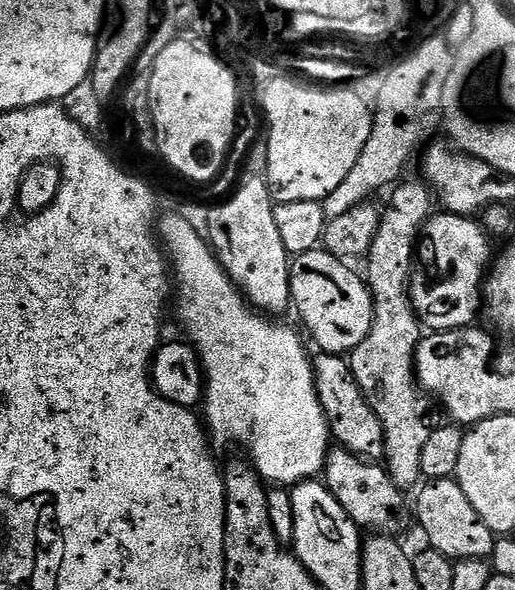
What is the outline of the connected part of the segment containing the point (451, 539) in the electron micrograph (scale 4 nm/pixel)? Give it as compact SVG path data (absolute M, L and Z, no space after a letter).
M453 478L435 479L427 482L418 495L418 511L416 507L416 523L422 526L426 539L433 550L442 555L447 555L450 560L460 559L485 559L489 560L494 540L493 531L484 525L482 518L472 509L472 501L464 497L464 489Z

